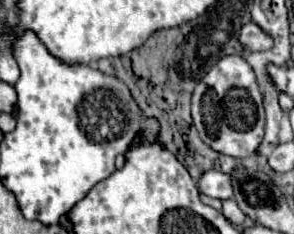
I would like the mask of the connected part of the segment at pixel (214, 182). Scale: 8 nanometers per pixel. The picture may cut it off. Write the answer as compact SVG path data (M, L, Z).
M205 171L201 173L199 181L197 181L197 187L201 193L205 193L207 197L213 197L213 199L229 199L233 195L233 185L231 185L231 175L223 173L223 171Z

